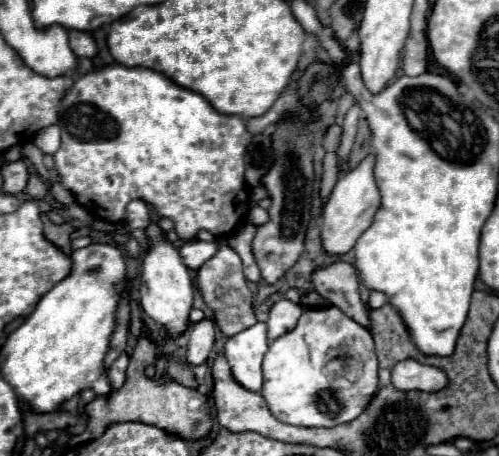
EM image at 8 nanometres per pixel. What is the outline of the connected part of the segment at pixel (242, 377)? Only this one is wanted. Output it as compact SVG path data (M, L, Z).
M255 323L253 327L225 339L223 355L231 365L233 377L249 391L261 391L261 361L267 347L265 323Z

